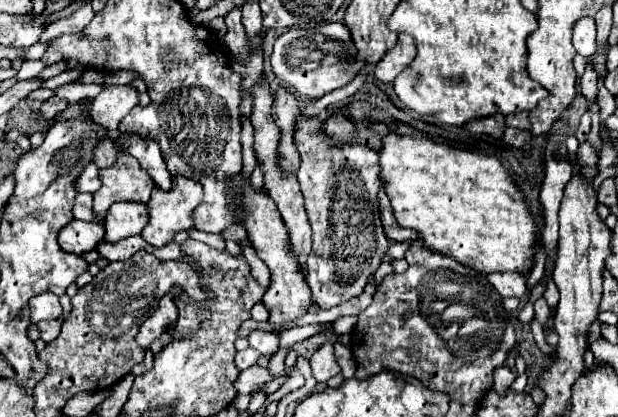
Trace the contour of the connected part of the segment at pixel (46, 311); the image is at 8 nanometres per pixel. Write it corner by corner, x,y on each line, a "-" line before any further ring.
42,293
32,299
32,323
38,323
42,319
58,319
60,315
62,305
58,301
58,295

